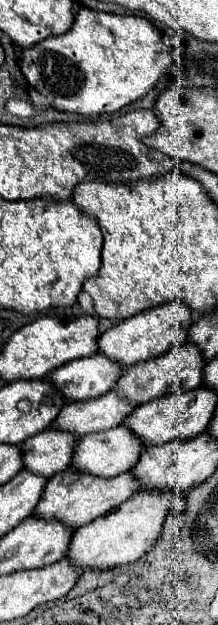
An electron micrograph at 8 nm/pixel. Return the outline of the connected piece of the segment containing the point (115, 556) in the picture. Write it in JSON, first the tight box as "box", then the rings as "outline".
{"box":[67,490,185,568],"outline":[[[141,490],[129,502],[123,502],[121,508],[111,510],[109,514],[95,518],[93,522],[75,530],[67,558],[81,568],[117,568],[137,562],[145,552],[149,552],[163,534],[163,522],[169,510],[185,510],[185,494],[181,490]]]}

